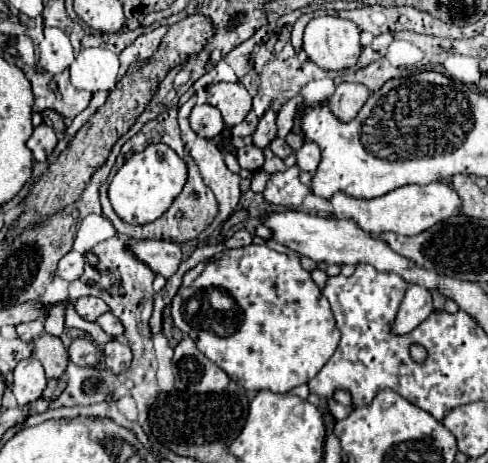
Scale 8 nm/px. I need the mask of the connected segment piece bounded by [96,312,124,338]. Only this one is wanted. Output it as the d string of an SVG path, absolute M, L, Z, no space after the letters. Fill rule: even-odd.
M106 312L106 314L102 314L98 320L96 320L96 324L106 332L106 334L110 334L110 336L120 336L124 330L122 330L122 324L118 322L118 318L114 318L114 314L110 314L110 312Z

